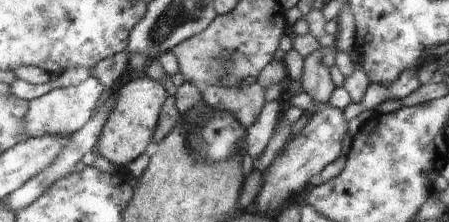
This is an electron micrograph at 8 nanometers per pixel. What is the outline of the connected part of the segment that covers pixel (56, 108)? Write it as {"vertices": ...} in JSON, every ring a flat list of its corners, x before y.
{"vertices":[[93,76,77,86,69,86,51,90,45,96,29,101,25,116,23,116,23,132,28,138,57,134,57,136,70,136,82,126,85,126,92,117,93,110,101,98,104,86]]}

